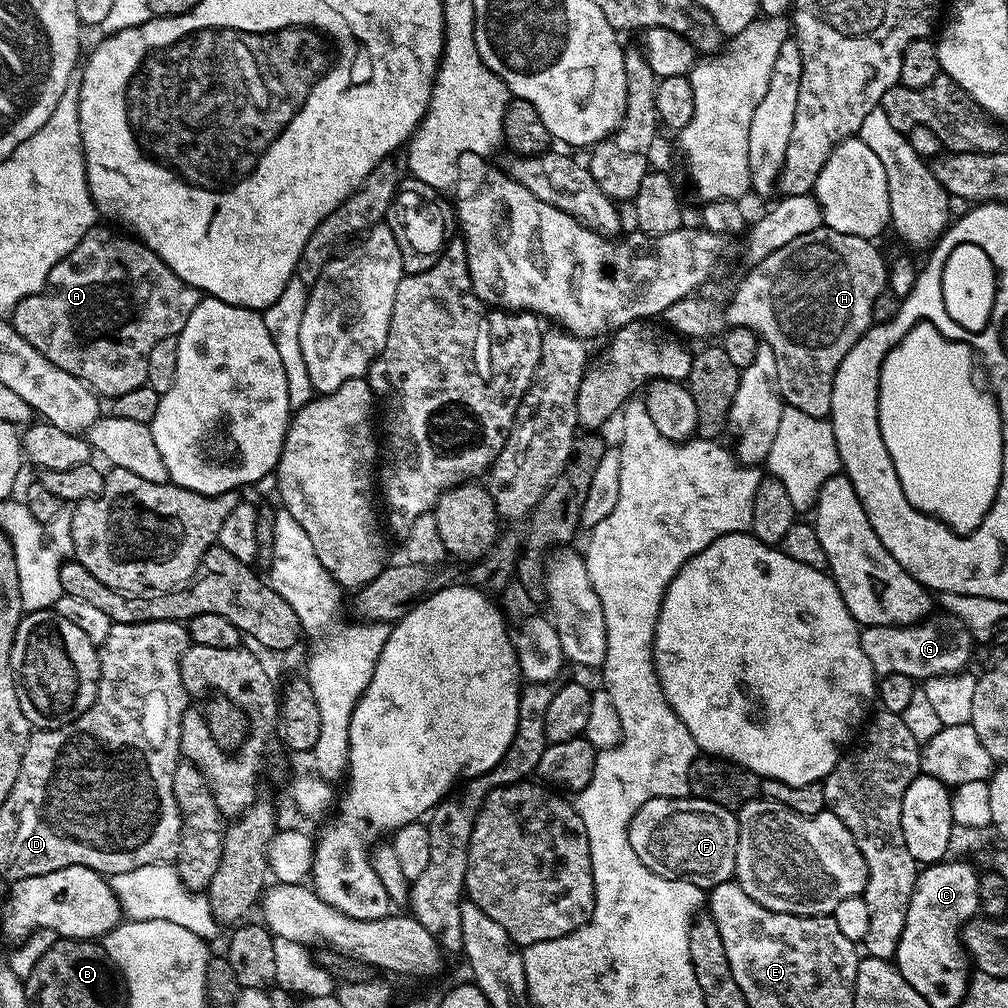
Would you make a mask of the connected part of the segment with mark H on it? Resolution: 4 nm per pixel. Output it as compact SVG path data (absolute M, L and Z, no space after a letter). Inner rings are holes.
M823 226L810 230L810 234L802 234L802 238L786 242L786 246L778 246L769 257L751 265L724 312L728 328L746 326L774 350L780 399L787 407L802 410L802 414L810 414L817 422L831 417L838 366L842 366L842 358L846 358L848 351L859 344L872 327L874 298L888 287L890 268L887 263L884 265L884 256L874 245L872 240L854 234L838 234L838 230Z

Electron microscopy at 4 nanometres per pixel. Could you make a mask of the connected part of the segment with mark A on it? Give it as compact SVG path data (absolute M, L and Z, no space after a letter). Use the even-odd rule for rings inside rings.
M103 226L90 229L82 238L82 242L78 246L74 246L74 250L70 250L70 254L66 254L66 258L62 258L62 262L58 262L56 269L48 275L48 289L18 302L10 317L12 327L18 334L22 334L22 338L26 338L26 342L30 342L30 346L34 346L34 350L38 350L38 354L42 354L50 362L54 362L54 366L66 370L66 374L74 374L74 378L78 378L93 392L104 398L115 398L146 384L148 379L146 362L150 358L150 350L154 350L155 344L162 342L162 338L179 336L182 326L186 326L186 318L190 318L194 306L198 306L198 302L202 298L202 293L194 286L182 282L182 278L178 278L178 274L174 274L174 270L170 270L170 266L166 266L166 262L162 262L162 258L158 258L158 254L154 254L154 250L150 250L135 236L120 232L115 232L112 228L103 228Z

